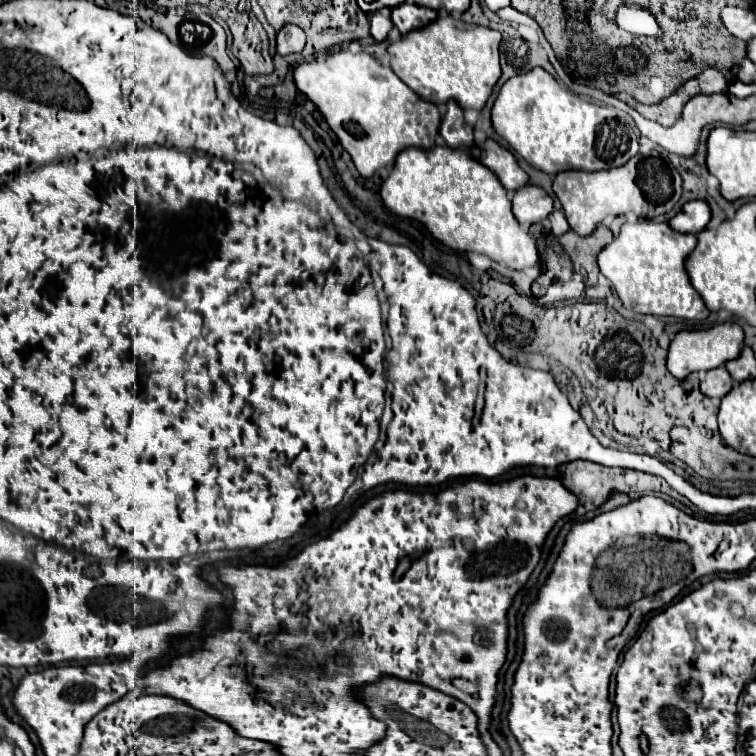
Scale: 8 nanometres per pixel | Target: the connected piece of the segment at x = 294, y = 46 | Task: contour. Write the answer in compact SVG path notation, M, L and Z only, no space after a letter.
M287 24L277 32L277 52L287 56L291 52L301 52L305 46L305 32L293 24Z

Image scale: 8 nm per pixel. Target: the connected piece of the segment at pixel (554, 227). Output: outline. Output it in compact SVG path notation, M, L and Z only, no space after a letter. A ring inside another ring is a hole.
M553 212L553 214L549 216L549 220L551 222L551 234L561 236L561 234L565 234L565 232L569 230L569 224L567 224L563 212Z

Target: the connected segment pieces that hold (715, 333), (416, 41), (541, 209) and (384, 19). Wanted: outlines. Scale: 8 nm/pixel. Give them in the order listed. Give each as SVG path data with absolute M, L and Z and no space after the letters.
M727 322L727 324L717 324L713 328L707 328L707 330L683 330L671 340L667 368L675 378L683 380L691 372L713 370L713 368L723 366L729 360L739 358L741 348L743 348L743 330L739 324Z
M439 16L433 24L425 26L423 30L413 30L405 34L399 42L393 42L389 46L391 54L391 70L423 100L433 102L433 104L447 104L449 100L455 100L463 110L465 108L475 108L483 110L485 102L489 100L493 86L497 84L501 76L501 64L499 64L499 42L501 42L501 32L477 26L477 24L467 24L463 20L455 20L453 16Z
M527 184L525 188L513 194L513 214L525 230L531 224L543 222L551 214L551 210L553 210L553 200L543 188Z
M375 12L375 14L371 16L371 36L373 36L375 40L385 40L391 28L393 28L393 22L391 22L391 18L389 18L387 14Z

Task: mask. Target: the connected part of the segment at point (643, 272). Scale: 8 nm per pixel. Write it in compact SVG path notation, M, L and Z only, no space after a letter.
M639 220L635 224L625 222L621 234L601 250L599 268L601 274L611 280L625 308L633 312L705 320L709 310L699 292L691 286L685 270L685 260L693 252L695 244L695 234L679 234L671 230L669 224L657 224L653 220Z

